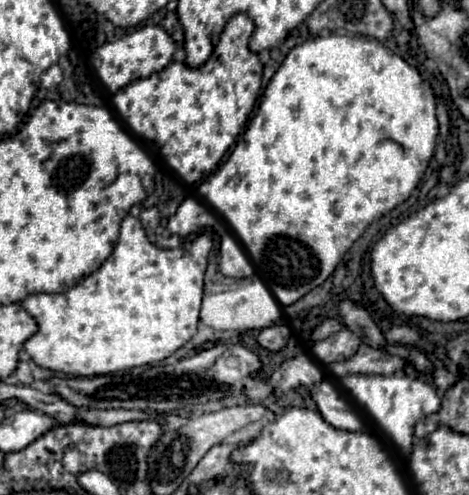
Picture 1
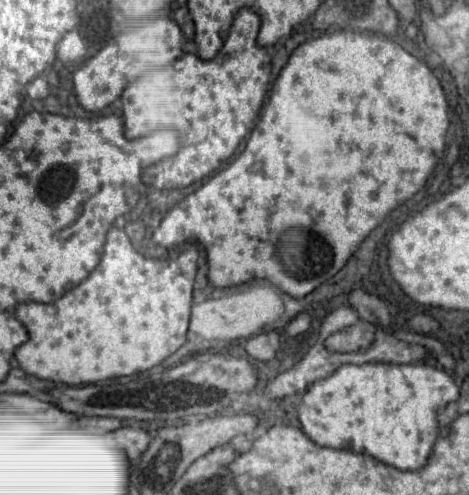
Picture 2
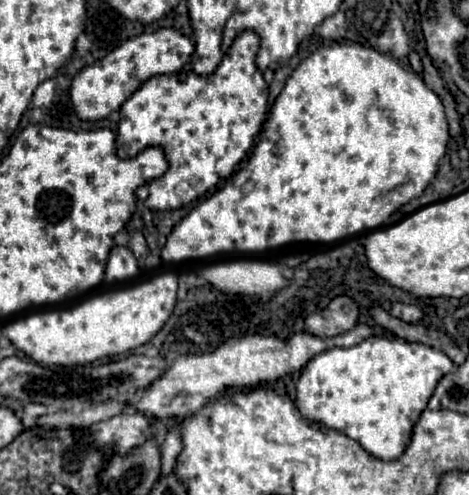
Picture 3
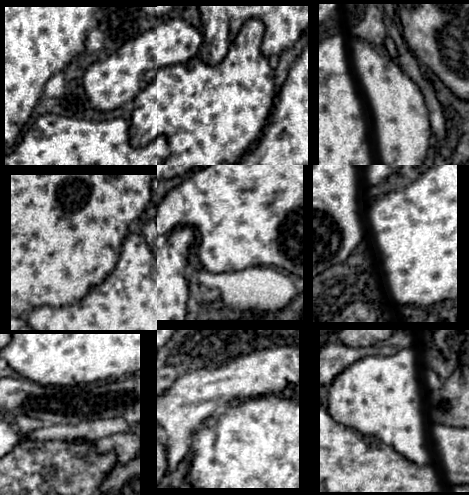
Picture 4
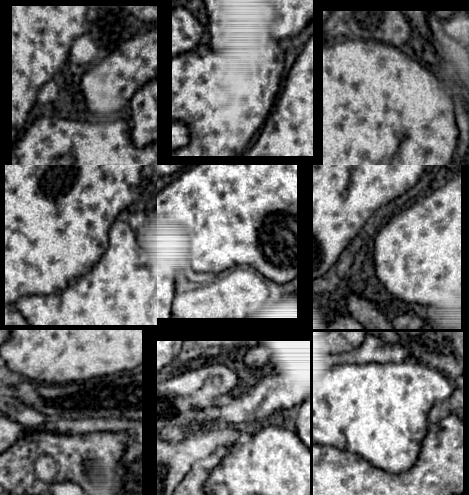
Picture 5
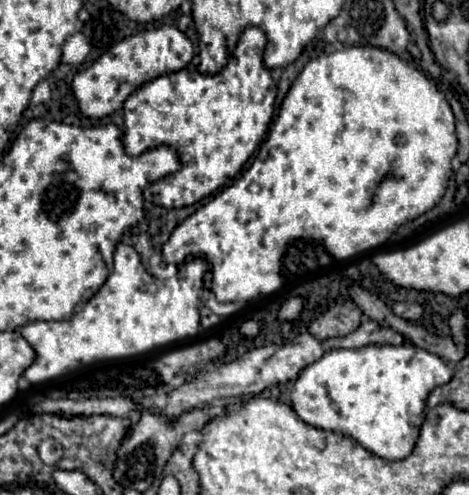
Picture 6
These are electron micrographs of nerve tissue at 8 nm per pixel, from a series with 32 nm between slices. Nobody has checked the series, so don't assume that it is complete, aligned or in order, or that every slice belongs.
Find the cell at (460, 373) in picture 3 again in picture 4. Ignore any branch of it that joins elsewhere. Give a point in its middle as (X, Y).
(460, 403)

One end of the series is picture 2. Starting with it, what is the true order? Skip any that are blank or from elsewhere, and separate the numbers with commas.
2, 1, 5, 6, 4, 3

